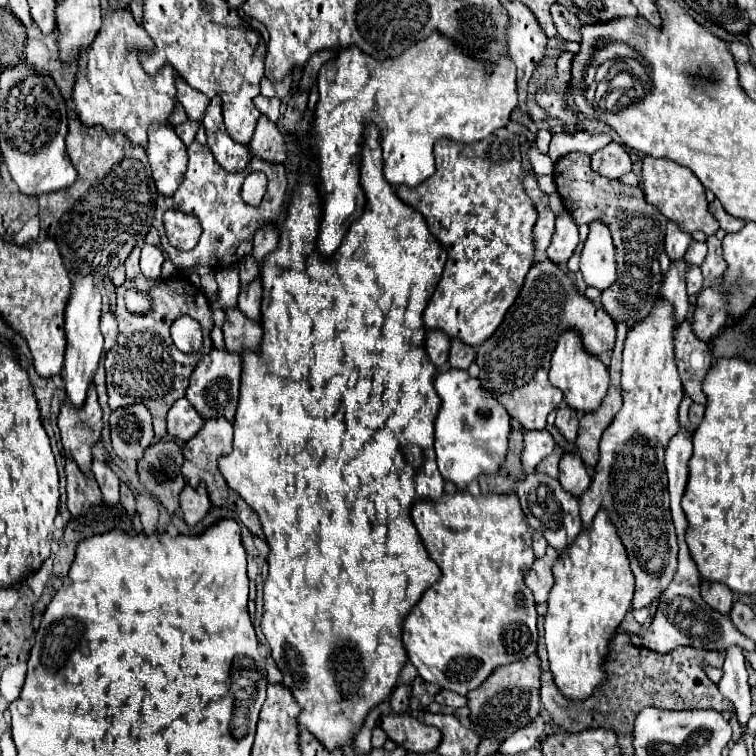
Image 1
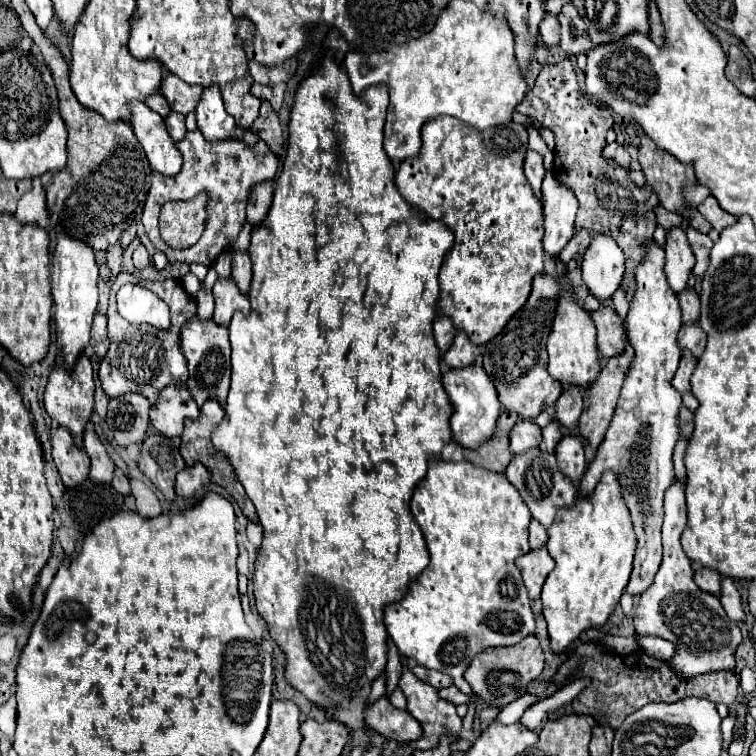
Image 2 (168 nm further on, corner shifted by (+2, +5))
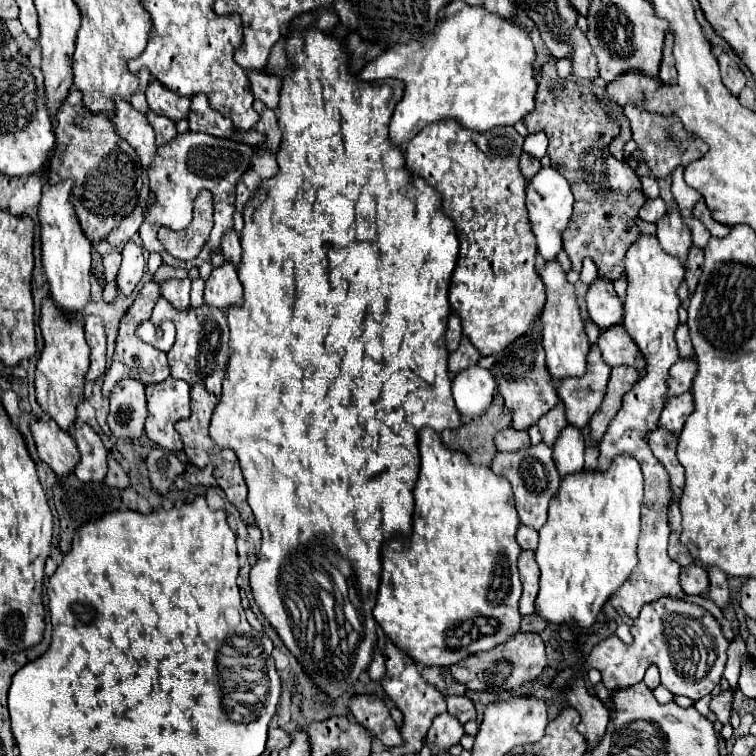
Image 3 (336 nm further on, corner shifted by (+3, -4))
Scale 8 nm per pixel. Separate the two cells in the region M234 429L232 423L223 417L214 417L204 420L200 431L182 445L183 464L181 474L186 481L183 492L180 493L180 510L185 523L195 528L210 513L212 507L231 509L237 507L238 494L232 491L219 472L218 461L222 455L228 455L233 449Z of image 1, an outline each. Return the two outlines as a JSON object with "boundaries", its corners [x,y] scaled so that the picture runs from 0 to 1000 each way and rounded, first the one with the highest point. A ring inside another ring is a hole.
{"boundaries":[[[[283,552],[270,556],[265,570],[241,589],[242,614],[239,627],[250,643],[261,646],[270,640],[280,671],[306,673],[313,671],[315,653],[307,649],[290,624],[288,610],[294,602],[302,602],[308,594],[310,567],[307,560],[295,552]]],[[[245,640],[242,651],[238,652],[237,679],[250,697],[258,698],[266,690],[272,689],[279,672],[280,665],[270,640],[263,640],[261,646]]]]}

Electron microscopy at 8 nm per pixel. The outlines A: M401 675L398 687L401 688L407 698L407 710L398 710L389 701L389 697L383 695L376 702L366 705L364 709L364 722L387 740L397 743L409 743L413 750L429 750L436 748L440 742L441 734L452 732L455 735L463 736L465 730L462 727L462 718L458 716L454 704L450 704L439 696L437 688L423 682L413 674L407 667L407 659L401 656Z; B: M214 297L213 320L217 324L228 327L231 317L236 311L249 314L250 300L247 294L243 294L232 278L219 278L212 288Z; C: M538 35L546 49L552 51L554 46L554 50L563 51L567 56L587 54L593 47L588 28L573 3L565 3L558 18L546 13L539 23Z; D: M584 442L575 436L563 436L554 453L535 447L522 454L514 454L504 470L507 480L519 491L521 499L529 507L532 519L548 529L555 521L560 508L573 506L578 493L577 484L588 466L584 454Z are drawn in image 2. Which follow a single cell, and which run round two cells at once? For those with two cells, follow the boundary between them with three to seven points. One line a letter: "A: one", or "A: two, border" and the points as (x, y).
A: two, border (405, 711), (421, 729), (420, 736), (409, 743)
B: one
C: two, border (558, 18), (560, 34), (558, 48)
D: two, border (554, 452), (555, 462), (559, 470), (576, 484)

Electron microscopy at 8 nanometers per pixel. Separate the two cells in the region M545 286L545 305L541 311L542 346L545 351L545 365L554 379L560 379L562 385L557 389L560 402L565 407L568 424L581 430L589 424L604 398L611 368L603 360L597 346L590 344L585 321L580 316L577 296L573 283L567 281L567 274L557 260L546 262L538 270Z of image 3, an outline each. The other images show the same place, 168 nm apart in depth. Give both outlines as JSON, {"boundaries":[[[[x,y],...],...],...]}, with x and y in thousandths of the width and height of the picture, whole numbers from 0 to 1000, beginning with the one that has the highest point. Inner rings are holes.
{"boundaries":[[[[737,344],[722,347],[722,351],[712,357],[712,362],[720,373],[722,393],[718,411],[714,415],[722,488],[729,499],[741,501],[741,504],[757,499],[770,499],[775,495],[782,455],[774,437],[774,425],[767,418],[766,401],[762,388],[759,388],[761,377],[750,372],[750,362]]],[[[782,455],[775,495],[743,503],[743,509],[737,515],[751,561],[765,569],[779,561],[802,521],[807,492],[808,487],[798,476],[790,458]]]]}

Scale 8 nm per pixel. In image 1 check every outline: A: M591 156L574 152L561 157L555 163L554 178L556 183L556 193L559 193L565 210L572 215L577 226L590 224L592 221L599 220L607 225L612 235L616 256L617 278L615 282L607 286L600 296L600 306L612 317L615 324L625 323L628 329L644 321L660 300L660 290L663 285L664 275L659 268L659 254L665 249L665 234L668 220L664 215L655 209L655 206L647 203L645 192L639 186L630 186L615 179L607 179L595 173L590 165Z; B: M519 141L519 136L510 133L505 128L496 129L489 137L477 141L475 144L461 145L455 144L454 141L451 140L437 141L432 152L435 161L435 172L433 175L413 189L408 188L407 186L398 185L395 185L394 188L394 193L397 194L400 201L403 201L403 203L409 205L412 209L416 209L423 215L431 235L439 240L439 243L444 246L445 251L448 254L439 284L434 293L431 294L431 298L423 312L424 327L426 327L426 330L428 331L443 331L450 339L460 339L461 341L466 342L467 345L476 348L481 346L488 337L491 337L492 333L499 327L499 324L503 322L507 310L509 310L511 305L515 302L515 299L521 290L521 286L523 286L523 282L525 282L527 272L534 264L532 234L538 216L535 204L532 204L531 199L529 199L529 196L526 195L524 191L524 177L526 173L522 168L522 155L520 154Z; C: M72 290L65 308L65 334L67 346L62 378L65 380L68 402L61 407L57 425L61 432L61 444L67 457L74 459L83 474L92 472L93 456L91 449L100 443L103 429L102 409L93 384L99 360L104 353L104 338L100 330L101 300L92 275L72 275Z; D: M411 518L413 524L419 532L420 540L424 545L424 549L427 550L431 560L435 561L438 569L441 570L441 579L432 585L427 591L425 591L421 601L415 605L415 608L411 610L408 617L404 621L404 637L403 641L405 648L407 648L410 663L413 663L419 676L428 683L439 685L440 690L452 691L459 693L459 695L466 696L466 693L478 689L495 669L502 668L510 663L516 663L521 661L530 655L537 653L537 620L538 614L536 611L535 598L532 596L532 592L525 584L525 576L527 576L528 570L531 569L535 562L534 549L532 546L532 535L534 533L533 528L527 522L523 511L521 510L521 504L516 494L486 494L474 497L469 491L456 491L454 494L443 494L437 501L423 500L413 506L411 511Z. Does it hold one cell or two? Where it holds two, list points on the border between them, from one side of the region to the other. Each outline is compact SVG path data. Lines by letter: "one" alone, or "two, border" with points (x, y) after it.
A: one
B: one
C: two, border (92, 383), (87, 390), (81, 408), (67, 403)
D: one

